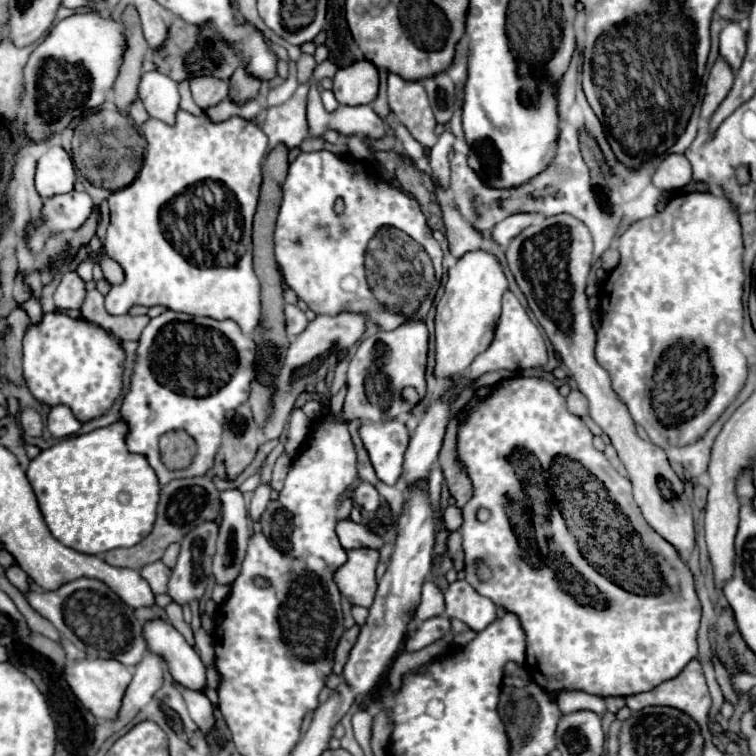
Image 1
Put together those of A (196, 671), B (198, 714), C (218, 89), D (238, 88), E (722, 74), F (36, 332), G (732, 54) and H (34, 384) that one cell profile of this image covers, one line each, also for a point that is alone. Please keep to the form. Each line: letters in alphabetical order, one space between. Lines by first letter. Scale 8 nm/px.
A
B
C
D
E
F H
G

